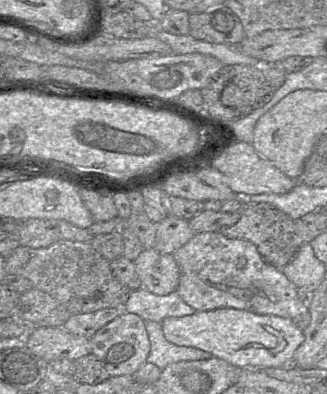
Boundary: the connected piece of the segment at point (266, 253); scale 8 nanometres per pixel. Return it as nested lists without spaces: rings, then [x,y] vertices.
[[[246,203],[239,221],[234,225],[221,227],[218,232],[228,239],[250,241],[256,246],[263,260],[278,270],[283,270],[302,246],[294,220],[268,203]]]

